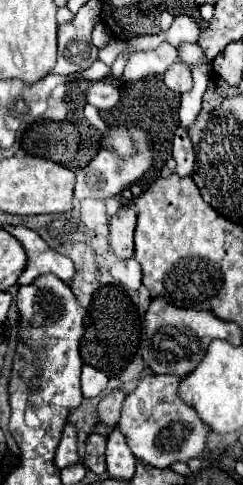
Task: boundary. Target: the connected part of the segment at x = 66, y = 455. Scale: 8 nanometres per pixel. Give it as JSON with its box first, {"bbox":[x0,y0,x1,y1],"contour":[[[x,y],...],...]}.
{"bbox":[56,425,80,469],"contour":[[[66,425],[64,427],[64,433],[62,433],[62,439],[60,439],[60,445],[56,449],[56,465],[62,469],[62,467],[68,467],[72,463],[78,463],[80,461],[80,455],[76,451],[76,427],[74,425]]]}

